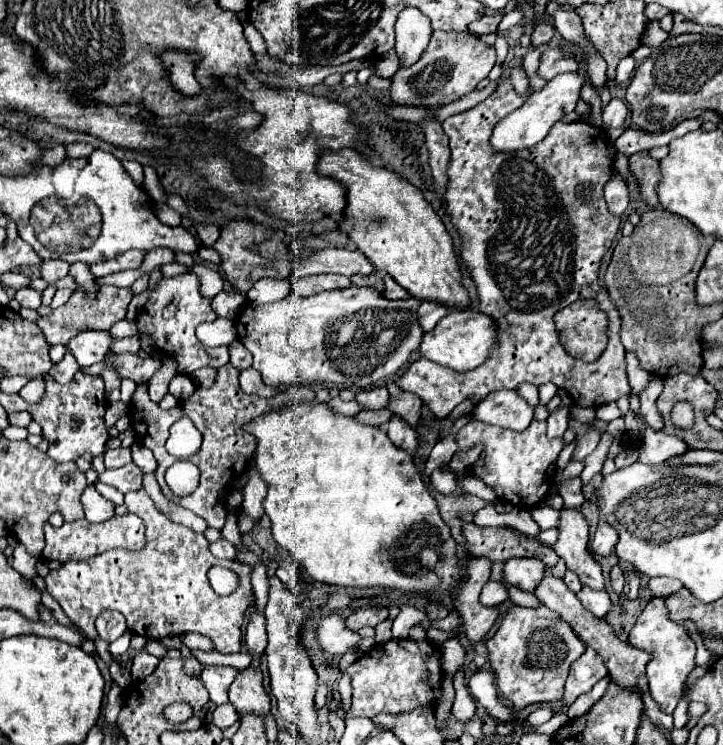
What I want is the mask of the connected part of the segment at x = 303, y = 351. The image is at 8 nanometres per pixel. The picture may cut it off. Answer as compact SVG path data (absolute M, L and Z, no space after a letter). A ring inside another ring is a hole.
M371 287L335 289L313 297L289 293L275 303L247 303L235 325L241 343L253 355L253 367L269 387L335 383L369 389L399 373L419 347L423 333L417 325L419 305L417 297L391 301ZM315 337L325 337L325 355L317 355Z

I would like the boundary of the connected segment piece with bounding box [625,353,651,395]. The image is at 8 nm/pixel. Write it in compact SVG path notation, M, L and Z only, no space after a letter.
M627 353L625 361L627 361L627 377L629 377L631 391L633 391L635 395L639 395L639 393L641 393L641 389L647 385L647 381L649 381L651 373L647 373L645 369L641 369L641 367L639 367L637 357L635 357L633 353Z

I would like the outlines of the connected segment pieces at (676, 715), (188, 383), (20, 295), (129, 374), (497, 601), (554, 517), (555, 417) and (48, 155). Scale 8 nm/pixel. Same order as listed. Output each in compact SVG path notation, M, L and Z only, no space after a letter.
M682 697L677 704L677 709L673 711L673 724L675 728L680 729L687 725L687 721L689 721L688 703L687 699Z
M175 375L173 381L171 381L171 385L169 385L169 391L171 391L179 401L191 397L193 389L195 389L195 383L193 383L193 379L189 379L187 375Z
M21 289L21 291L17 291L15 299L19 301L21 307L27 307L27 309L39 309L41 307L41 293L35 289Z
M129 353L113 355L113 361L119 369L119 375L127 377L127 379L133 379L135 383L149 381L155 375L155 371L161 367L159 359L153 359L153 357L141 359L139 355L129 355Z
M489 581L483 591L481 591L479 600L485 607L494 607L501 605L503 601L509 599L509 593L507 593L507 587L501 583L501 581Z
M539 503L537 507L531 509L531 515L533 515L533 519L537 521L539 529L545 531L545 529L551 529L551 527L557 527L557 525L559 525L561 511L555 511L555 509L549 507L547 503Z
M559 407L557 411L553 411L549 415L549 419L547 419L547 437L549 439L561 437L567 431L567 413L569 413L567 407Z
M51 147L51 149L45 149L45 153L43 153L43 161L45 161L45 165L49 165L49 167L57 167L57 165L61 165L65 159L67 159L67 151L65 151L65 147Z

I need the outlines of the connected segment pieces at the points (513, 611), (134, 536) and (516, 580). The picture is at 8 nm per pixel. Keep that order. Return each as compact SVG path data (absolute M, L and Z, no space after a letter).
M511 605L499 619L499 629L485 641L489 653L489 671L497 679L497 689L515 711L533 703L561 701L565 677L575 659L585 653L583 641L573 629L545 605L537 609Z
M125 513L125 515L113 515L111 519L103 521L103 523L89 523L85 519L73 521L73 523L63 523L61 527L53 527L51 523L45 523L45 549L43 549L43 557L47 561L61 561L65 563L69 561L85 561L89 557L95 557L99 553L105 553L109 549L129 549L129 551L141 551L145 547L145 525L143 521L133 515L133 513Z
M511 559L503 563L503 577L509 585L533 591L545 573L545 563L537 559Z

